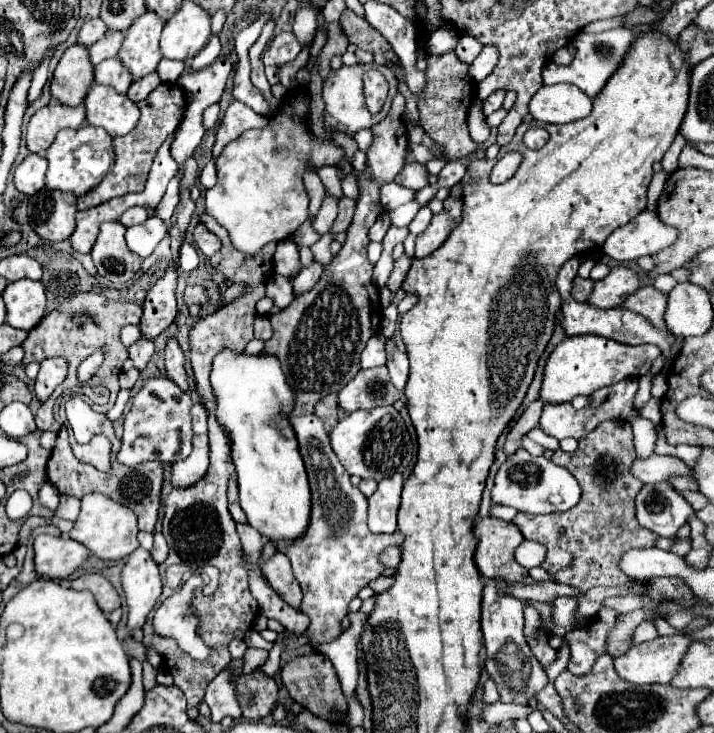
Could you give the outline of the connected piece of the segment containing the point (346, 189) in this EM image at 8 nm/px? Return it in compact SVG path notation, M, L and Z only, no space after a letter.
M353 172L341 180L341 186L343 186L343 194L347 198L353 198L353 200L359 198L359 188L357 188L359 182L357 182L357 176Z

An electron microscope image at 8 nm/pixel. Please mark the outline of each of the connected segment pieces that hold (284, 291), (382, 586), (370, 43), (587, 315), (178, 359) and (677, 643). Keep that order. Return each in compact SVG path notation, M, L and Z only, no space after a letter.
M275 274L267 282L265 296L273 300L275 308L285 310L289 306L289 302L293 302L293 286L291 286L291 280L285 278L285 276L281 276L281 274Z
M380 576L371 581L368 586L375 592L381 593L393 585L395 579L393 576Z
M345 10L339 24L343 26L349 42L357 44L363 50L373 52L377 64L385 64L385 50L389 50L391 46L367 20L361 20L351 10Z
M587 254L576 256L571 260L568 260L561 268L559 276L557 276L557 290L561 294L561 312L563 312L563 328L567 332L567 336L579 336L579 334L597 334L597 336L605 336L605 338L611 338L611 340L617 340L617 342L623 342L623 344L655 344L661 348L663 352L663 358L665 358L665 366L663 366L663 372L667 372L669 364L671 364L671 348L675 344L674 336L665 330L657 330L645 316L637 314L637 312L631 312L631 310L625 310L623 306L615 306L615 308L609 308L609 310L603 310L603 308L597 308L593 304L579 304L571 298L569 294L569 282L575 280L577 276L578 268L582 262L581 259L591 257Z
M169 338L167 340L167 348L165 348L165 366L167 366L167 376L173 378L173 382L177 382L177 386L181 386L181 390L187 390L187 370L185 370L185 354L177 342L177 338Z
M675 634L675 636L657 636L655 640L635 644L627 654L615 658L615 670L617 674L633 684L667 684L671 682L673 674L677 674L677 668L681 666L681 660L691 646L693 638L689 634Z

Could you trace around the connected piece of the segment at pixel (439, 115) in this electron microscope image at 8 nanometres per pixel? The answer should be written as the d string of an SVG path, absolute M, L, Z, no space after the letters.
M455 52L449 54L427 54L427 84L425 92L417 98L417 108L419 108L419 122L423 130L439 144L445 146L447 160L455 158L465 158L471 156L473 152L479 150L479 144L475 144L469 136L469 126L467 126L467 112L471 102L475 100L475 82L469 76L469 64L461 62Z

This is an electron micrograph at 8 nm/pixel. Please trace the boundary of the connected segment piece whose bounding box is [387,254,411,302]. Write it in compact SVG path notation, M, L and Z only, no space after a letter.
M403 254L403 256L395 262L395 268L393 268L393 272L391 272L389 280L387 280L387 288L389 288L389 292L391 292L391 302L395 300L395 294L397 294L397 290L401 288L403 280L405 280L405 276L407 276L407 272L409 272L409 268L411 268L411 258L409 258L407 254Z

